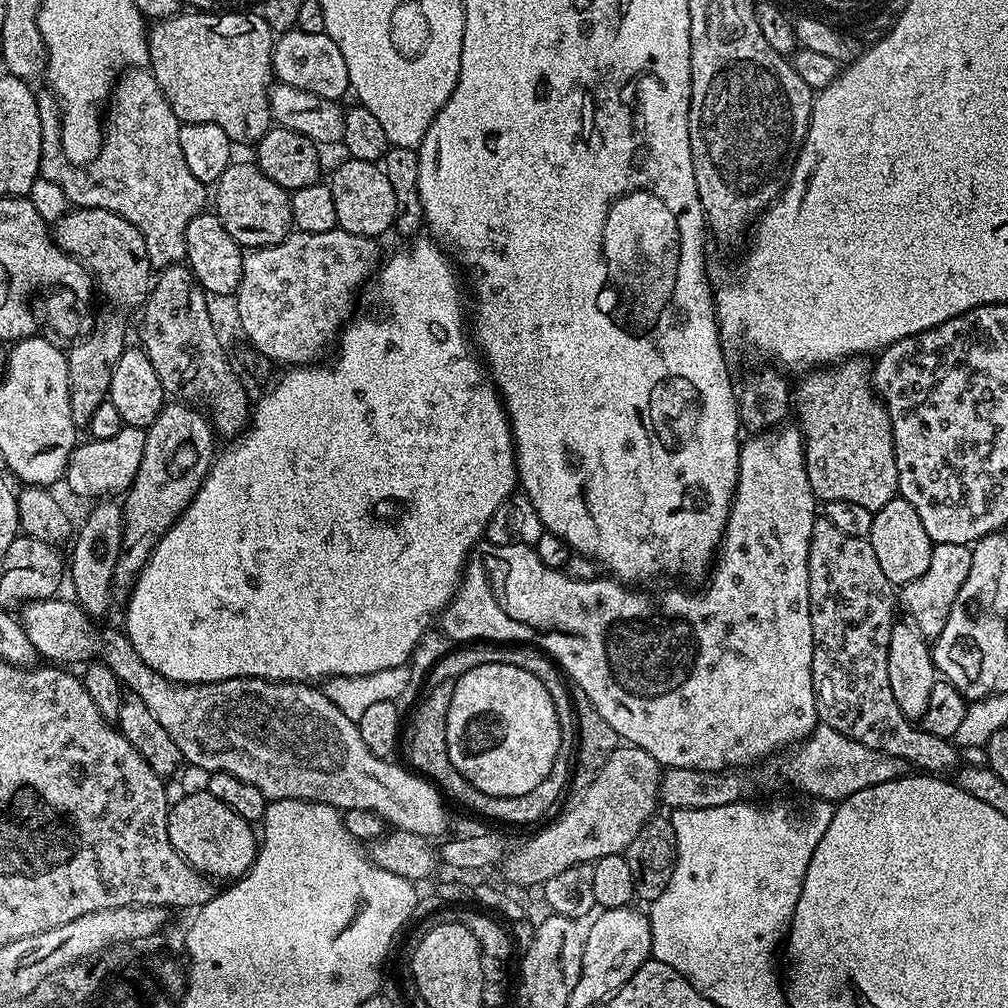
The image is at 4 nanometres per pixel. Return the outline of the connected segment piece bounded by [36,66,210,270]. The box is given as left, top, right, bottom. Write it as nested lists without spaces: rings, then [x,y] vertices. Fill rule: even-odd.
[[[133,66],[117,79],[115,88],[106,105],[106,123],[103,125],[104,145],[96,157],[77,166],[64,158],[60,145],[59,103],[51,94],[37,95],[38,114],[41,115],[41,164],[39,175],[45,180],[59,184],[65,201],[77,208],[101,208],[125,216],[137,228],[146,242],[146,254],[153,269],[163,270],[172,264],[181,263],[186,254],[186,226],[190,218],[205,211],[210,200],[209,189],[186,166],[182,154],[182,142],[178,142],[180,119],[174,114],[162,86],[153,78],[151,71],[144,66]]]

